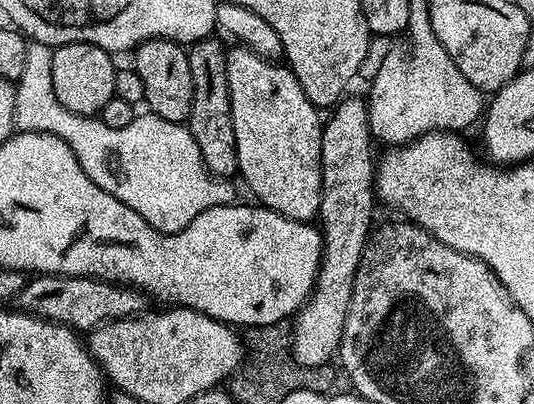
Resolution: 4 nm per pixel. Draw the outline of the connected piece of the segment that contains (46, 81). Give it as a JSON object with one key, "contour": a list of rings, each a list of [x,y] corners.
{"contour":[[[35,42],[28,45],[26,70],[16,84],[16,128],[19,131],[45,132],[60,138],[66,146],[70,146],[82,170],[90,174],[99,188],[106,190],[106,194],[114,194],[118,202],[128,204],[134,214],[146,218],[146,222],[160,232],[181,232],[183,228],[190,226],[193,216],[202,214],[202,210],[233,203],[232,188],[228,185],[231,183],[227,179],[213,178],[210,175],[202,162],[198,142],[194,142],[190,130],[184,124],[166,122],[151,114],[136,114],[128,126],[114,130],[96,116],[79,116],[66,110],[66,106],[58,102],[58,94],[54,94],[52,72],[56,67],[52,53],[53,49],[49,45]]]}

